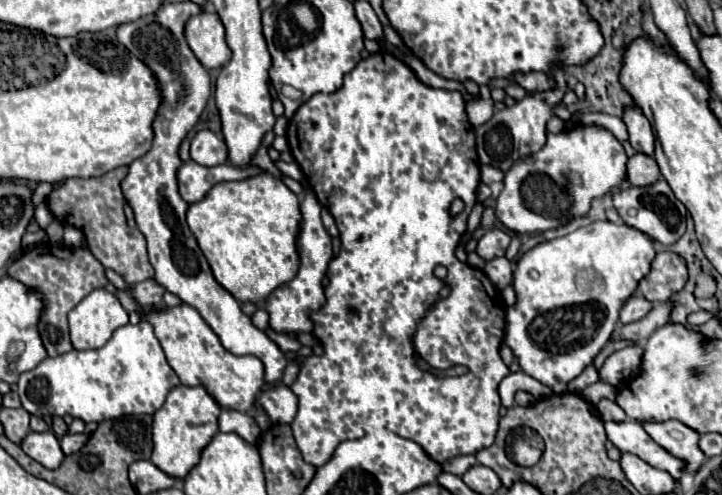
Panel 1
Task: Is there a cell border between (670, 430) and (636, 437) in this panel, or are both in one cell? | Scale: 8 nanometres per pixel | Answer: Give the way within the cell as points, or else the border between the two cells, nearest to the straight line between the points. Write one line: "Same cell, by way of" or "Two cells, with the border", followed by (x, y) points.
Two cells, with the border (643, 424), (643, 429), (645, 429), (657, 445), (660, 445), (666, 452), (671, 453), (673, 457), (681, 460), (682, 464), (685, 464), (683, 468)

